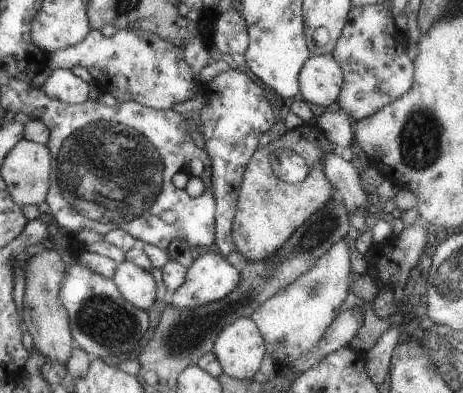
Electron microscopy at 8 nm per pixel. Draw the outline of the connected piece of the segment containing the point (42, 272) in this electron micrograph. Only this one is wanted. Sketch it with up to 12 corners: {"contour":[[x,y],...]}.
{"contour":[[49,245],[27,258],[23,330],[65,364],[74,340],[58,297],[67,258]]}

